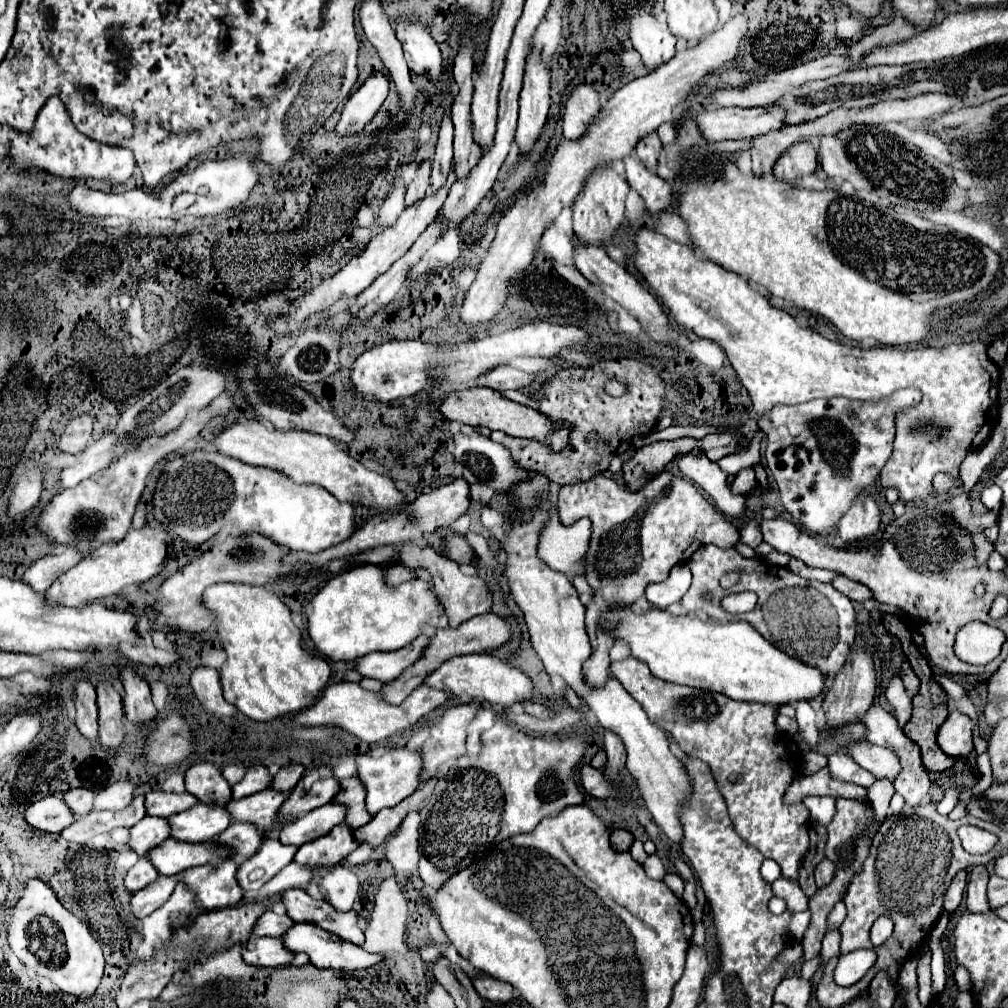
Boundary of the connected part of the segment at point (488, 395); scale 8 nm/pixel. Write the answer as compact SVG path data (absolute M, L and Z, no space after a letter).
M467 388L467 390L449 392L445 400L439 404L439 412L447 420L457 420L469 426L487 426L489 430L501 430L509 436L533 438L543 444L549 444L553 450L561 450L569 440L569 428L559 428L559 430L551 428L551 422L547 420L547 416L523 404L505 400L497 390L491 390L491 388Z

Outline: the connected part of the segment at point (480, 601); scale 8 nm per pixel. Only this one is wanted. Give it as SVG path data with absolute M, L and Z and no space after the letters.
M407 542L401 548L401 560L407 566L425 568L433 576L435 592L439 594L439 600L445 606L445 614L449 616L449 626L459 626L463 620L469 620L475 614L485 614L485 612L491 610L491 594L489 594L485 582L479 576L463 574L459 570L459 566L455 566L455 562L451 562L449 558L439 556L433 548L421 548L415 542Z

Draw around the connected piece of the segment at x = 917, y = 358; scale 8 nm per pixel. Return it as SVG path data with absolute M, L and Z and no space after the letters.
M639 228L629 236L635 244L635 252L631 256L635 270L643 276L649 288L657 294L663 308L671 314L671 318L685 330L691 330L699 338L707 338L717 342L737 372L741 386L749 392L755 417L750 418L739 427L738 444L746 448L759 430L759 418L771 410L775 404L803 404L813 398L833 398L845 396L853 400L875 402L883 396L893 394L899 388L917 388L923 398L915 408L909 408L897 416L897 434L895 448L891 458L881 470L881 486L897 488L899 500L909 502L915 498L925 498L931 492L931 480L939 472L947 472L957 476L959 464L971 452L975 452L991 434L993 426L999 418L999 368L987 356L987 346L983 342L955 342L941 348L853 348L839 342L833 342L809 326L801 326L793 316L785 310L779 310L767 302L757 290L753 290L745 278L739 274L721 268L719 264L699 258L697 252L689 246L677 244L655 230Z

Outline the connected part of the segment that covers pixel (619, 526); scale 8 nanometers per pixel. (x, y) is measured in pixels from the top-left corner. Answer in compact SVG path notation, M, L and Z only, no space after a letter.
M659 472L657 476L649 478L645 486L631 492L627 486L617 484L613 478L605 478L603 474L597 474L587 484L573 484L563 486L559 490L559 520L565 526L575 524L579 518L591 520L591 542L589 550L583 558L585 566L585 578L589 586L593 588L593 600L587 604L587 632L591 640L591 656L587 662L583 662L583 678L589 686L599 688L603 682L607 682L609 676L609 650L613 646L613 636L605 636L599 628L599 614L607 610L607 606L613 604L633 604L639 596L643 596L647 584L651 582L663 582L669 576L669 570L679 564L687 562L695 550L699 550L705 544L715 544L719 548L729 548L735 542L739 542L739 530L735 524L727 518L693 486L693 482L687 482L683 476L677 476L673 472Z

